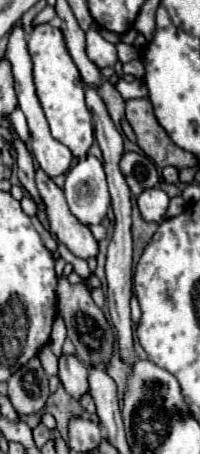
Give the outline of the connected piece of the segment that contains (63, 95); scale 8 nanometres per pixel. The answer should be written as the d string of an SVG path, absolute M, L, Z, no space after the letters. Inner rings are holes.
M38 25L30 37L28 37L28 51L34 63L34 85L40 99L40 105L44 109L44 115L48 119L52 137L64 143L74 157L82 159L88 155L88 149L94 141L94 125L92 115L84 103L84 83L82 77L66 49L62 31L52 25Z

